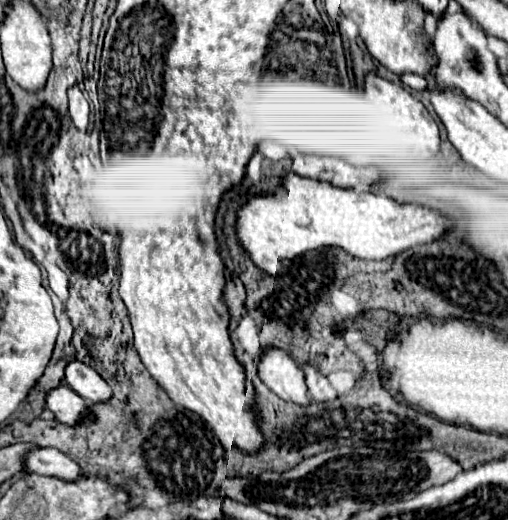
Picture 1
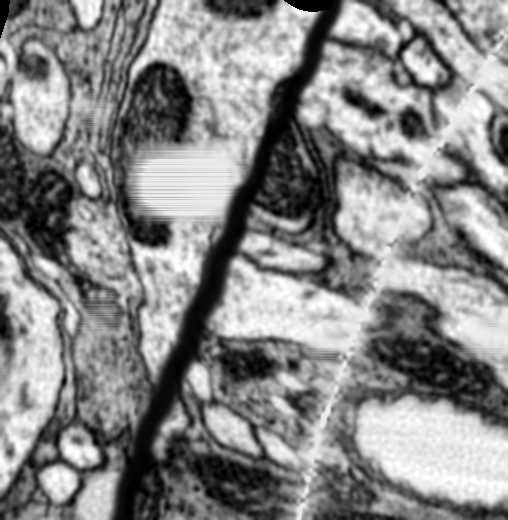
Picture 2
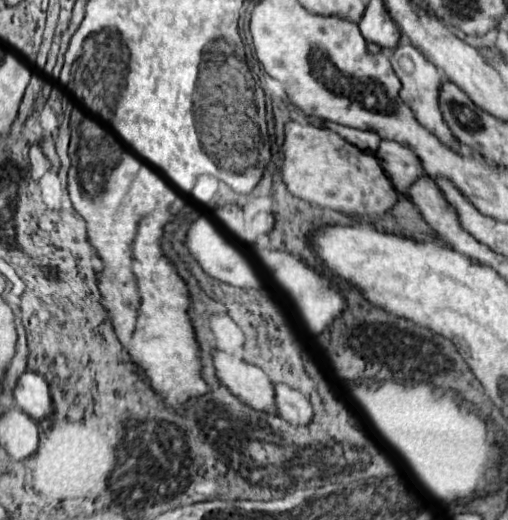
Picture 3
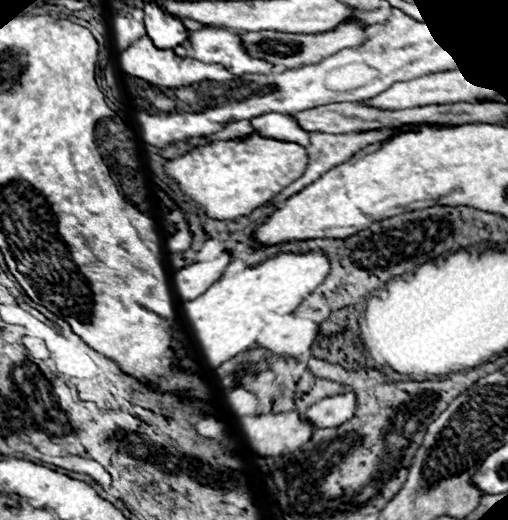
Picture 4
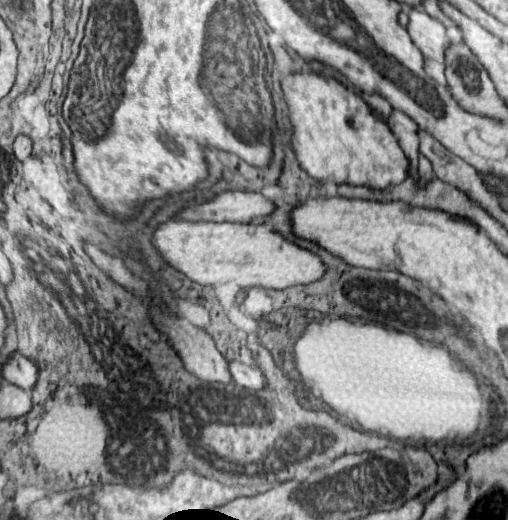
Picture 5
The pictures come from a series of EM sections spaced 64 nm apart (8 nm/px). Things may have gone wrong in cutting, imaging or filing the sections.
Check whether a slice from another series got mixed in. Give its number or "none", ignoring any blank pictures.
none

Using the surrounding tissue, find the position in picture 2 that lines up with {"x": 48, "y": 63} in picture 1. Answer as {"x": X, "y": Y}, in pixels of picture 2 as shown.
{"x": 59, "y": 131}

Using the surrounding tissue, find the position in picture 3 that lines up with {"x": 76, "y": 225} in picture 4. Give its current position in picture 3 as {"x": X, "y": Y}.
{"x": 137, "y": 102}

